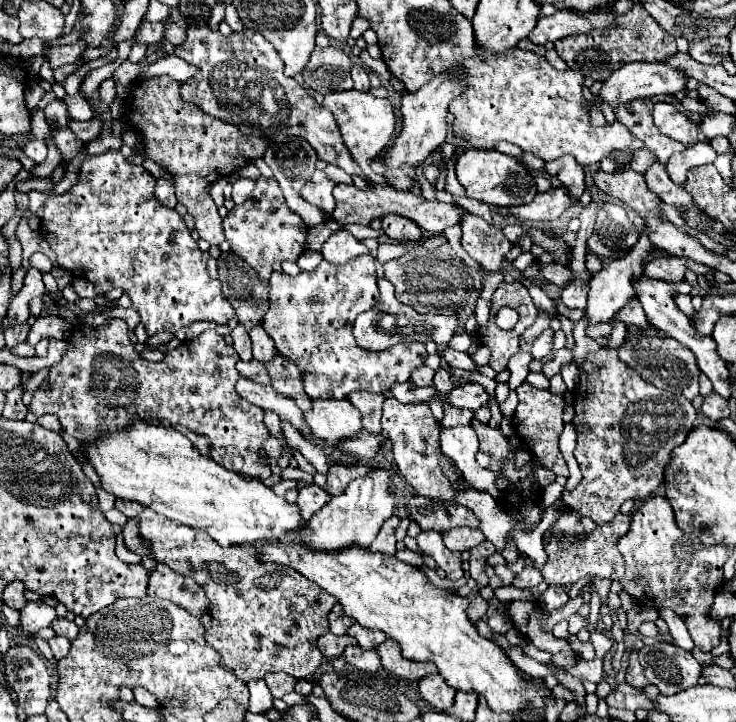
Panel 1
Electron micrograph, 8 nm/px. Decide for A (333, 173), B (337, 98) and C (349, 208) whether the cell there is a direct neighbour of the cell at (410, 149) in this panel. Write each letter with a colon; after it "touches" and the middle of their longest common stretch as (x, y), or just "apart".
A: apart
B: touches (387, 146)
C: touches (397, 189)

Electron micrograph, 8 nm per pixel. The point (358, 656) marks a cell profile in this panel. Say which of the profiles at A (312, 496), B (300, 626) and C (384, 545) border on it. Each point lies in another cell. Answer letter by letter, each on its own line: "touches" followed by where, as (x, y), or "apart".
A: apart
B: apart
C: apart

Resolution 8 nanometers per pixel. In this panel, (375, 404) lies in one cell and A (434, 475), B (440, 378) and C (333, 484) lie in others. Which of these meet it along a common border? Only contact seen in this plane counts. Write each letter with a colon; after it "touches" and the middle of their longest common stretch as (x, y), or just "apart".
A: touches (381, 415)
B: apart
C: apart

